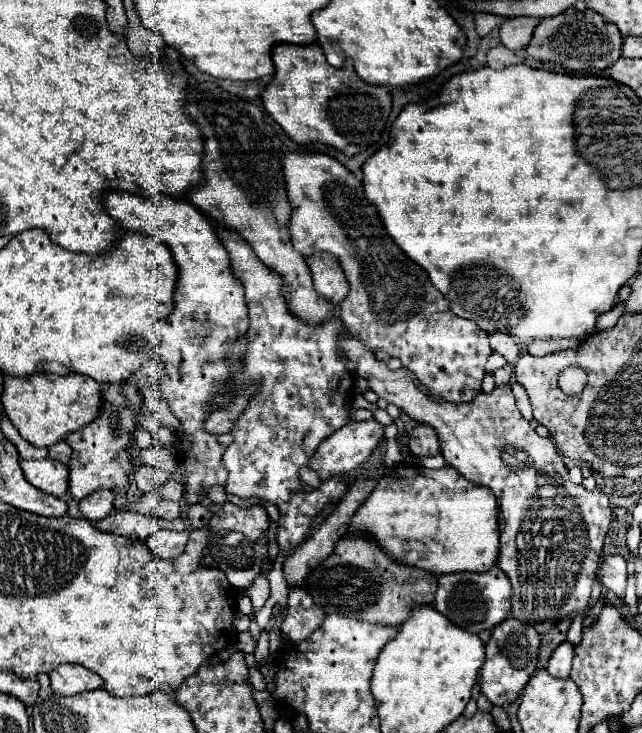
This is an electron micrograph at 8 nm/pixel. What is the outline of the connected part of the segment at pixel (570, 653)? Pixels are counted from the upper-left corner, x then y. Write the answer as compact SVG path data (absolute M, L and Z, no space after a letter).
M567 641L561 643L561 645L553 651L553 655L551 655L547 671L549 671L551 675L555 675L555 677L561 677L561 679L569 677L573 657L575 657L575 647L573 647L571 643L567 643Z

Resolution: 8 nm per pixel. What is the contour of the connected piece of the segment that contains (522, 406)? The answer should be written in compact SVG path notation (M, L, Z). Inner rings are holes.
M513 381L513 383L511 383L511 389L513 389L513 395L515 395L515 401L517 401L517 407L519 407L521 415L523 415L527 421L531 421L531 419L533 419L531 403L529 403L529 397L527 397L523 385L519 385L517 381Z

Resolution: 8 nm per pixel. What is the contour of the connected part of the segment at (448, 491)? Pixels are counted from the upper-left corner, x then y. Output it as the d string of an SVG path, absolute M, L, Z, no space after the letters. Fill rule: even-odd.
M399 465L387 469L369 499L357 509L349 531L373 533L379 545L383 545L391 557L401 563L417 565L435 575L457 573L457 571L487 571L497 563L499 557L499 523L497 523L497 501L491 489L467 481L457 469L425 469Z

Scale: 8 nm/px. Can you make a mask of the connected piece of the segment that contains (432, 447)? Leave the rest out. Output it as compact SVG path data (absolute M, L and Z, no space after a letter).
M417 425L411 431L409 449L417 457L435 457L435 455L441 455L441 447L439 447L439 441L435 437L435 431L429 425Z

